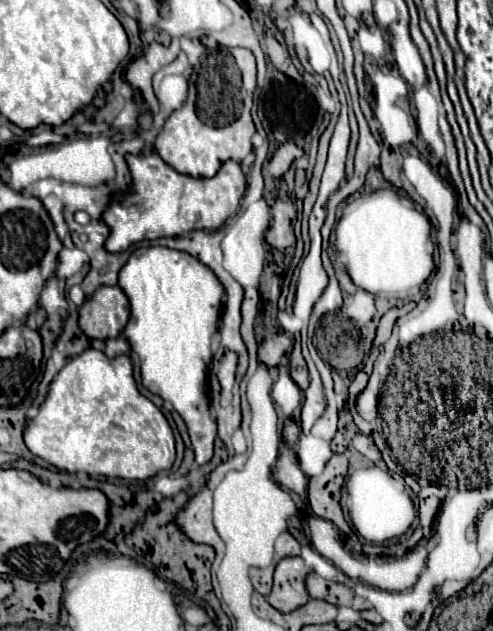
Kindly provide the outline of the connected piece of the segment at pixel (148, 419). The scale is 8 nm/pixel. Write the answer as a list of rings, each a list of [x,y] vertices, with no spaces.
[[[91,347],[77,357],[71,357],[49,383],[45,401],[39,405],[39,413],[27,423],[23,439],[27,449],[49,465],[67,473],[83,471],[91,477],[105,475],[143,481],[163,469],[169,469],[175,461],[173,431],[163,413],[137,391],[129,357],[121,355],[111,359],[103,351]]]

